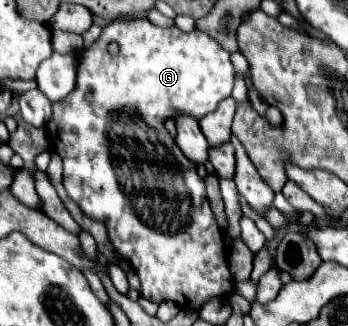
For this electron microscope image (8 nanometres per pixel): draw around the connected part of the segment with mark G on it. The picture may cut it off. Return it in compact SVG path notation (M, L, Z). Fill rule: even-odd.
M136 18L114 20L104 26L100 38L78 54L76 88L68 98L52 104L52 118L46 124L46 132L54 152L64 162L68 196L86 216L106 224L110 242L134 266L142 282L142 296L156 304L172 300L182 310L198 310L210 298L230 296L234 290L224 234L206 198L206 184L198 176L196 166L174 148L174 142L164 140L164 120L178 114L200 120L224 98L230 98L232 88L234 70L230 54L208 38L208 34L200 30L182 32L176 26L158 28L146 18ZM110 42L120 46L116 56L108 52Z

